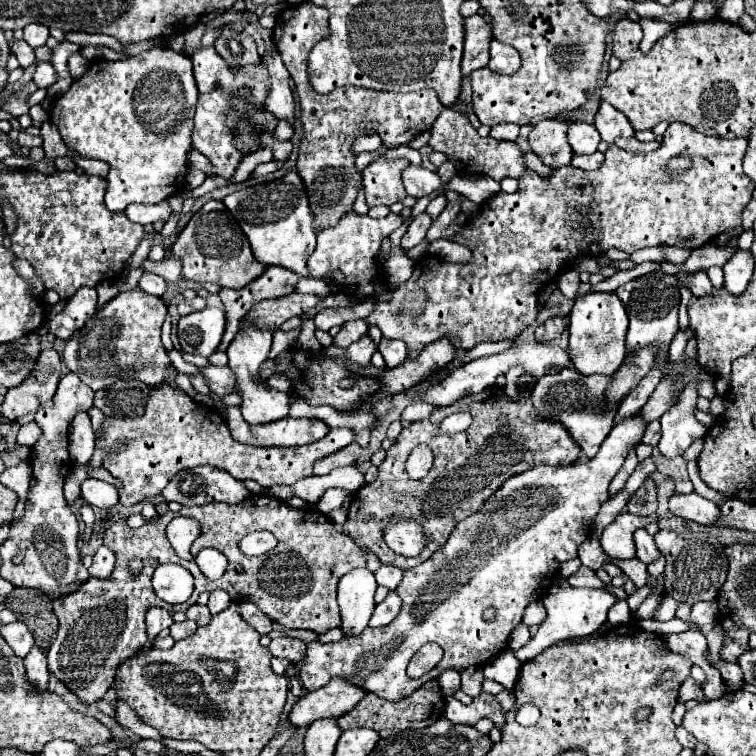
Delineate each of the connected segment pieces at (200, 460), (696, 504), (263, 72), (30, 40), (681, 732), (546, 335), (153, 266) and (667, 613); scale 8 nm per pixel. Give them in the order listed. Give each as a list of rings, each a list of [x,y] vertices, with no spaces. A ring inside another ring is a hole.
[[[162,383],[160,387],[152,389],[148,401],[146,401],[146,413],[140,419],[112,419],[108,417],[100,431],[96,433],[96,447],[104,449],[104,443],[122,443],[122,449],[116,449],[112,453],[106,455],[106,459],[102,461],[102,467],[110,471],[112,477],[120,479],[122,485],[118,487],[120,493],[120,503],[130,507],[136,503],[142,503],[146,499],[158,497],[162,495],[164,487],[170,483],[170,479],[186,467],[196,467],[196,465],[212,465],[218,469],[228,471],[234,479],[252,479],[256,483],[260,483],[262,487],[272,487],[272,485],[294,485],[298,479],[312,475],[312,467],[316,459],[322,459],[330,453],[336,453],[340,449],[344,449],[346,445],[350,445],[354,441],[354,431],[352,429],[330,429],[330,433],[310,445],[300,445],[300,447],[254,447],[254,445],[244,445],[232,439],[230,429],[224,421],[224,415],[208,405],[196,403],[192,401],[184,391],[174,389],[168,383]]]
[[[696,493],[672,495],[668,501],[668,511],[672,515],[678,515],[678,517],[684,517],[688,521],[702,523],[702,525],[716,521],[720,515],[720,509],[712,501],[708,501]]]
[[[204,47],[192,55],[194,63],[194,77],[198,85],[198,105],[196,105],[196,117],[194,117],[194,133],[192,133],[192,147],[200,151],[208,161],[212,163],[212,173],[220,175],[224,179],[232,179],[238,165],[244,159],[244,153],[234,145],[234,133],[238,129],[238,123],[244,121],[244,99],[232,101],[236,93],[240,93],[244,87],[250,89],[250,103],[256,105],[256,109],[266,111],[266,97],[270,91],[270,75],[264,61],[254,65],[244,65],[238,71],[234,71],[218,53],[214,47]]]
[[[32,23],[32,25],[24,27],[24,41],[26,41],[32,49],[46,45],[46,39],[48,39],[48,37],[50,37],[50,31],[48,31],[44,25]]]
[[[678,727],[678,729],[676,729],[676,739],[678,739],[678,741],[680,741],[680,745],[682,745],[682,747],[686,747],[686,749],[694,749],[694,747],[696,747],[696,743],[698,743],[698,741],[696,741],[696,737],[694,737],[694,735],[690,735],[684,727]]]
[[[552,317],[546,323],[542,323],[542,325],[536,327],[536,339],[540,343],[552,341],[552,339],[560,337],[566,327],[568,327],[568,319],[564,319],[564,317]]]
[[[170,255],[170,259],[166,259],[166,261],[158,261],[158,263],[146,259],[141,267],[146,273],[154,273],[162,277],[168,283],[168,287],[172,287],[172,289],[180,287],[180,283],[182,283],[180,261],[174,255]]]
[[[664,595],[664,599],[660,601],[660,607],[656,609],[656,621],[670,621],[676,613],[676,607],[678,607],[678,601],[674,601],[670,595]]]

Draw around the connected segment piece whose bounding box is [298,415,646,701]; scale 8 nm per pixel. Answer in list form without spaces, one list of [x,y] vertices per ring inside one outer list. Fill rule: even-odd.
[[[638,415],[636,419],[626,419],[626,421],[622,421],[620,425],[616,425],[616,427],[612,429],[612,433],[606,437],[604,445],[600,447],[600,453],[598,453],[594,459],[590,459],[590,461],[586,461],[586,463],[566,465],[566,467],[536,465],[536,467],[532,467],[532,469],[528,469],[528,471],[524,471],[524,473],[520,473],[520,475],[516,475],[516,477],[504,481],[504,485],[502,485],[500,489],[496,489],[496,491],[492,493],[492,497],[490,497],[472,517],[468,517],[468,519],[464,519],[460,525],[456,525],[456,529],[450,533],[450,537],[448,537],[448,541],[446,541],[444,547],[440,547],[428,561],[424,561],[424,563],[418,565],[416,569],[404,571],[404,579],[402,579],[402,583],[396,587],[396,593],[398,593],[400,599],[402,599],[402,607],[400,607],[398,617],[396,617],[390,625],[386,625],[384,629],[370,629],[370,627],[368,627],[360,637],[354,637],[354,639],[346,639],[346,637],[344,637],[344,639],[340,639],[338,643],[326,643],[326,645],[322,645],[320,641],[312,641],[312,643],[306,645],[306,657],[304,657],[302,667],[300,667],[300,673],[298,673],[300,679],[302,679],[302,683],[304,683],[304,687],[306,687],[308,691],[316,691],[316,689],[328,685],[330,679],[342,677],[342,679],[350,681],[352,685],[364,689],[366,693],[374,693],[374,695],[378,695],[378,697],[382,697],[382,699],[388,699],[388,701],[400,701],[400,699],[408,697],[410,693],[414,693],[416,689],[420,689],[420,685],[424,685],[426,681],[432,681],[432,679],[436,679],[436,677],[440,675],[440,673],[432,673],[432,671],[426,673],[426,675],[422,675],[420,679],[410,679],[410,677],[406,675],[406,667],[408,667],[412,655],[418,651],[418,647],[426,645],[426,643],[430,643],[430,641],[438,643],[438,645],[444,649],[444,657],[442,657],[442,661],[436,665],[436,671],[446,671],[446,669],[464,671],[464,669],[472,667],[472,665],[474,665],[474,667],[480,667],[480,665],[484,665],[488,659],[492,659],[494,655],[498,655],[500,651],[504,651],[504,649],[508,647],[508,637],[510,637],[512,629],[522,621],[524,609],[526,609],[532,601],[538,601],[538,599],[546,597],[548,589],[552,587],[552,581],[554,581],[554,577],[556,577],[556,571],[560,569],[560,565],[562,565],[564,561],[578,557],[576,551],[578,551],[578,547],[590,537],[592,523],[594,523],[594,517],[596,517],[598,511],[600,511],[600,505],[610,497],[610,491],[608,491],[608,489],[610,489],[610,481],[616,477],[616,473],[618,473],[620,467],[624,465],[624,459],[626,459],[628,451],[634,449],[634,447],[640,443],[640,439],[642,439],[642,435],[644,435],[644,429],[646,429],[646,425],[644,425],[644,421],[642,421],[642,415]],[[488,607],[494,607],[494,609],[496,609],[496,619],[490,621],[490,623],[486,623],[486,621],[482,619],[482,613],[484,613],[484,609],[488,609]]]

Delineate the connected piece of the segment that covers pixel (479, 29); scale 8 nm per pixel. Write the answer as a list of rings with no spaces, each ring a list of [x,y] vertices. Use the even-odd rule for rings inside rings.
[[[480,15],[466,19],[466,37],[464,57],[462,57],[462,77],[468,77],[474,69],[486,67],[489,61],[489,45],[492,37],[492,25]]]

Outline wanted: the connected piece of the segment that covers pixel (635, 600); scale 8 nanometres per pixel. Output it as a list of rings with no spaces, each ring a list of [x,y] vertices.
[[[648,585],[648,587],[642,587],[642,589],[638,589],[634,595],[630,595],[628,597],[628,605],[630,605],[630,611],[636,611],[638,609],[638,605],[648,597],[648,593],[652,591],[652,585]]]

